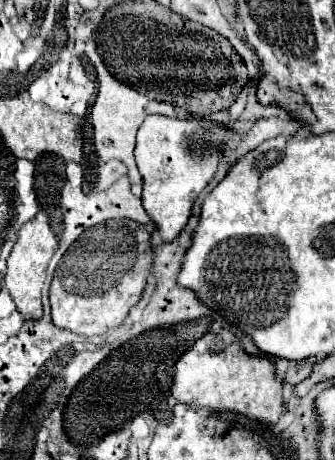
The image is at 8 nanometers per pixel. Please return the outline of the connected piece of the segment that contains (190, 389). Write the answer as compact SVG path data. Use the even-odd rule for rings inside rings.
M230 329L206 333L174 365L172 395L196 409L236 411L246 417L274 425L286 411L282 397L284 383L276 377L276 365L262 355L248 355Z

